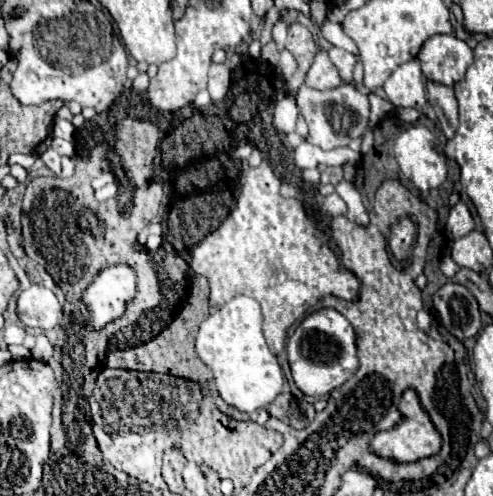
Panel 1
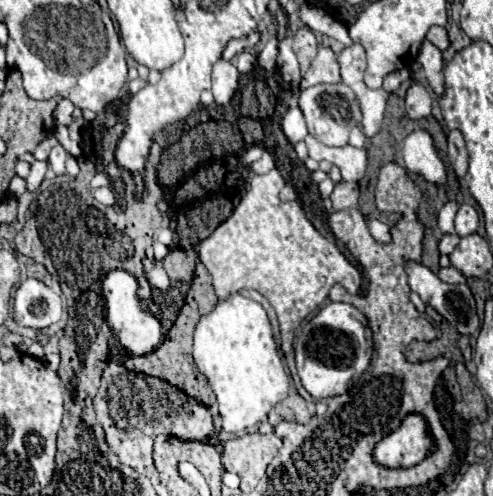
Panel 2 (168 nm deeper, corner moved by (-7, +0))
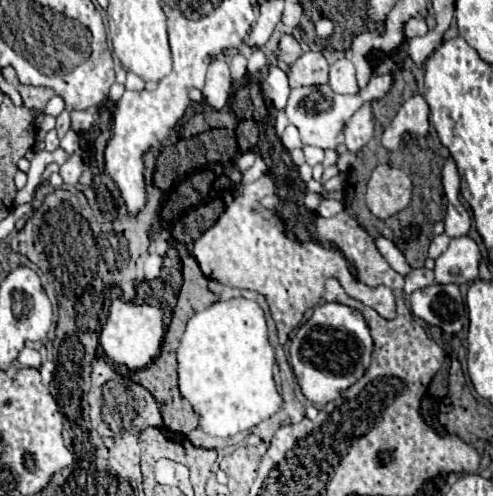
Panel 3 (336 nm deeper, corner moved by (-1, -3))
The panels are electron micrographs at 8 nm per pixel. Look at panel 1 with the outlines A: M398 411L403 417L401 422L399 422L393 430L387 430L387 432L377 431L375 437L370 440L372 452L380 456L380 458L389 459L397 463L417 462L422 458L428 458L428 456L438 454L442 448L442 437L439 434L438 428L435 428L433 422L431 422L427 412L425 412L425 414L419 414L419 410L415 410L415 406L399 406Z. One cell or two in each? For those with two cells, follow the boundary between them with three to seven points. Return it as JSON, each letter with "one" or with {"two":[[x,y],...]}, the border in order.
{"A":"one"}

